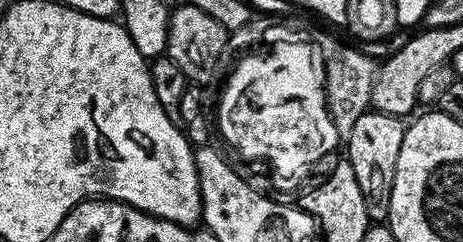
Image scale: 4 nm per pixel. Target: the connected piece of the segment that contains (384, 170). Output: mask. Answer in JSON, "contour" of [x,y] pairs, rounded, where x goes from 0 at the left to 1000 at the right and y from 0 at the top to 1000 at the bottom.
{"contour":[[[801,446],[780,479],[780,496],[771,496],[771,512],[762,512],[762,545],[745,570],[745,665],[762,678],[780,810],[788,810],[788,876],[810,926],[834,921],[844,893],[849,744],[857,727],[857,645],[866,645],[873,533],[870,488],[851,488],[844,471]]]}

